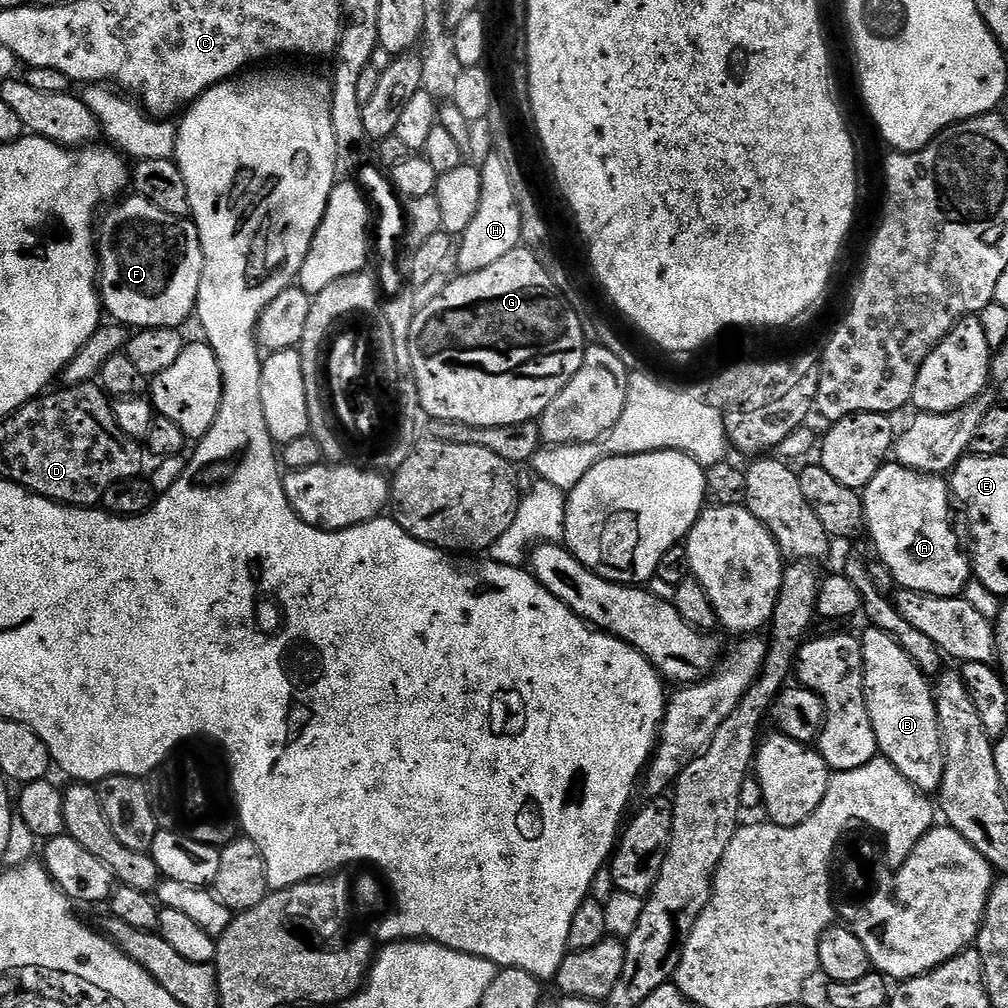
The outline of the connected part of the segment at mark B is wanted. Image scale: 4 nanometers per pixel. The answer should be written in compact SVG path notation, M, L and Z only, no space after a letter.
M871 626L865 629L864 636L859 637L864 663L864 697L879 755L892 763L921 792L935 793L944 777L944 746L940 738L933 685L893 636Z

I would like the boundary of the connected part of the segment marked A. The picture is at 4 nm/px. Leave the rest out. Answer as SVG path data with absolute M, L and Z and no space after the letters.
M895 462L883 464L870 478L862 490L864 501L864 523L866 536L872 539L876 552L888 572L897 580L900 588L909 588L931 596L959 596L964 592L968 581L973 579L972 558L966 551L966 544L960 541L956 533L956 524L952 521L954 497L950 484L943 475L919 472Z

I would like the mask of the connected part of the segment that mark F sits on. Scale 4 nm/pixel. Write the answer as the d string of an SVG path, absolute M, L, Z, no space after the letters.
M129 196L129 200L113 203L98 224L98 291L103 311L107 315L109 312L115 323L132 330L180 328L188 319L193 319L204 269L196 222L191 218L166 214L166 210L158 210L154 202L146 202L141 196Z

